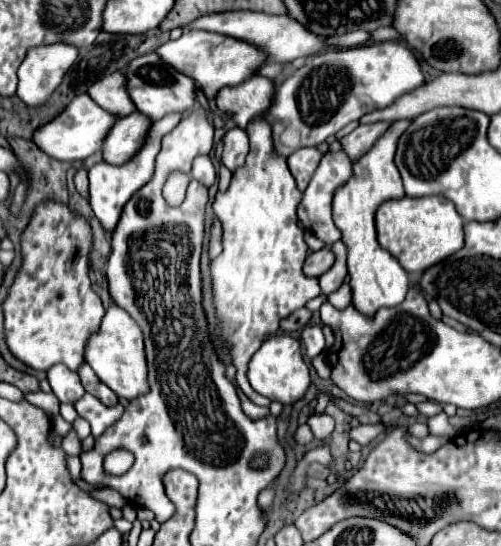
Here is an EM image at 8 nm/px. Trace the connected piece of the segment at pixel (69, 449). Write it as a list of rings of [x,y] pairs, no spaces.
[[[71,431],[65,439],[63,439],[63,451],[69,453],[69,455],[79,455],[79,439],[75,435],[75,431]]]

